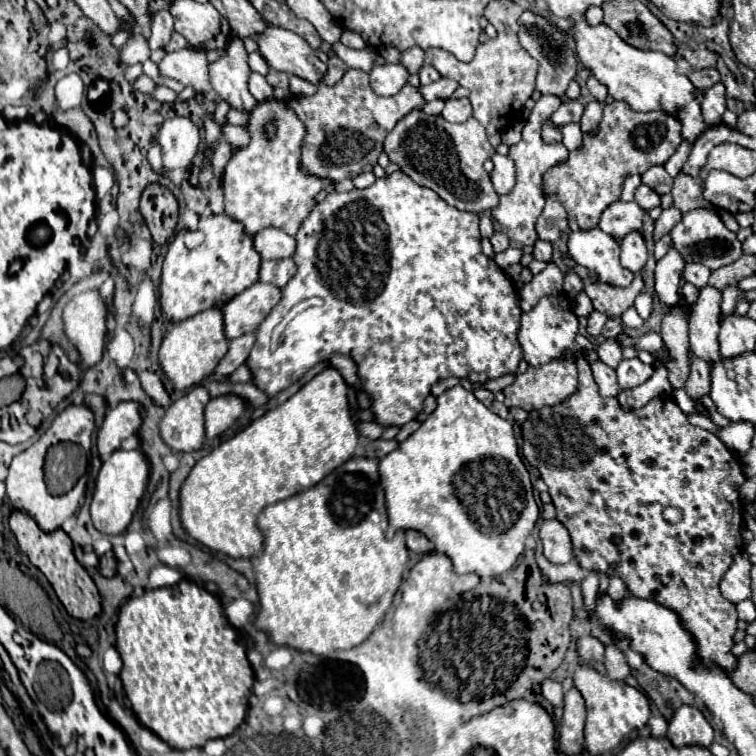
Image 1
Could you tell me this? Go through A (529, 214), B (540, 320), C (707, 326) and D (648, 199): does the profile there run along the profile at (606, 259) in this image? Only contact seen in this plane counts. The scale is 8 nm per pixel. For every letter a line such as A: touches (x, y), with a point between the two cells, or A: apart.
A: apart
B: apart
C: apart
D: apart

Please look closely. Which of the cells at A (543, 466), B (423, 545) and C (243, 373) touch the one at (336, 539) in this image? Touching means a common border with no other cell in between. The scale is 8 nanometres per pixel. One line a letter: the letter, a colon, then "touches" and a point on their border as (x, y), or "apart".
A: apart
B: touches (405, 541)
C: apart

